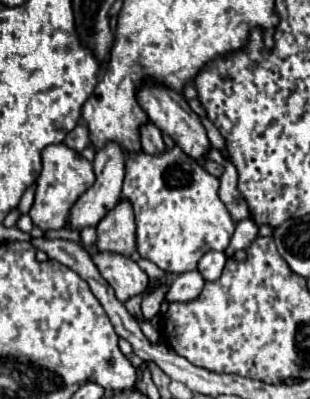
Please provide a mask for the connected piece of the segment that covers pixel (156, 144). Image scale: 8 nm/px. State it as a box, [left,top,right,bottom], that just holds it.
[140,121,164,153]

